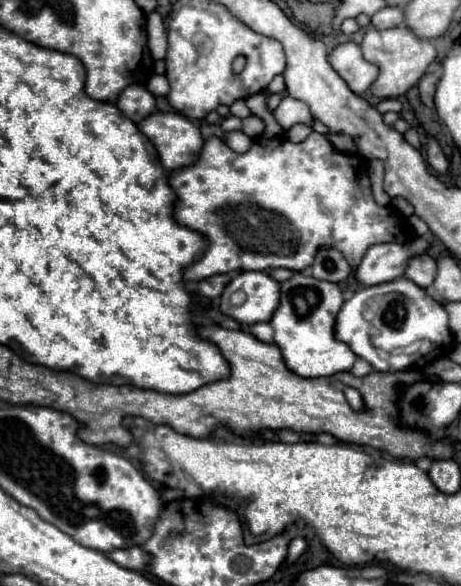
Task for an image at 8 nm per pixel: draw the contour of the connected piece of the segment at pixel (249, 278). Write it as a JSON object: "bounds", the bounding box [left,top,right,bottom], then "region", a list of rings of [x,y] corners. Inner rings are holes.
{"bounds":[220,271,280,325],"region":[[[240,271],[228,283],[228,289],[222,293],[220,299],[220,311],[234,317],[238,323],[246,325],[270,321],[278,305],[280,305],[280,283],[266,271]],[[238,289],[242,289],[248,295],[248,299],[238,301],[241,298],[230,296],[234,291],[235,294],[243,293]]]}

